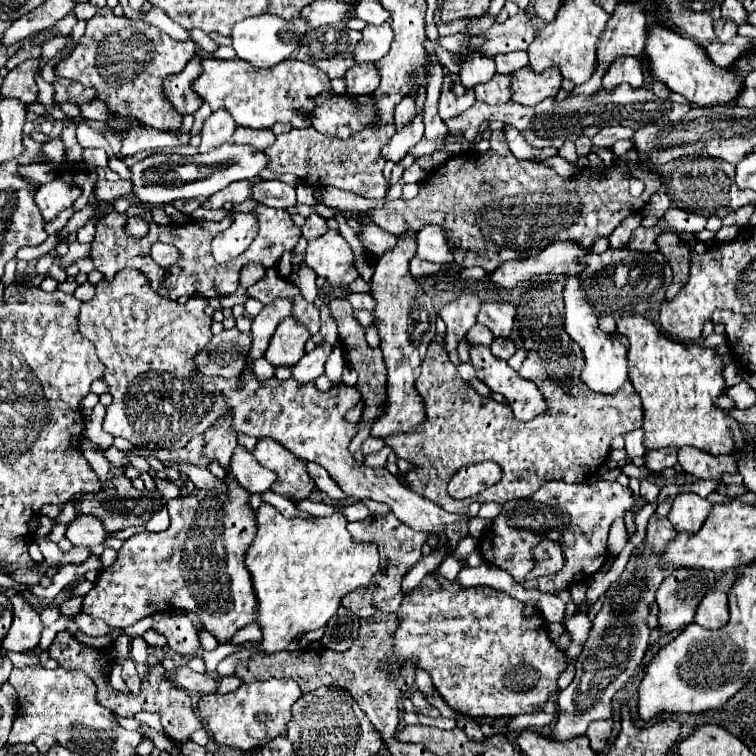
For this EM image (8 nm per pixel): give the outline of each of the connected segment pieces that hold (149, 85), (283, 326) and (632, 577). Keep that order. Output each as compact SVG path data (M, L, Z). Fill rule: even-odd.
M104 7L86 23L86 33L80 37L78 47L54 67L54 73L92 87L96 99L104 101L116 115L134 117L142 125L160 131L174 131L182 127L182 115L164 95L162 81L166 75L180 73L194 53L196 45L192 41L176 41L142 19L120 17L110 7Z
M294 317L280 323L274 337L270 339L266 359L274 365L296 365L304 355L304 343L310 339L308 329Z
M654 513L646 527L646 539L632 551L624 573L610 585L608 597L602 601L602 607L596 613L576 663L574 681L558 695L560 715L554 729L550 731L554 739L568 741L572 737L584 735L592 721L608 719L612 715L614 695L640 673L650 647L650 627L646 625L646 619L650 615L650 607L656 603L656 591L666 579L666 569L660 565L660 561L666 545L674 537L676 531L672 523L666 517L658 517Z

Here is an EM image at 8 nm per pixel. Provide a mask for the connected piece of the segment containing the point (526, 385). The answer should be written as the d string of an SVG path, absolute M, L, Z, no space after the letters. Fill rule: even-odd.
M470 347L470 363L476 369L478 379L482 379L492 391L506 397L516 419L528 421L540 411L546 411L546 403L538 387L532 381L522 379L504 359L496 359L490 347Z

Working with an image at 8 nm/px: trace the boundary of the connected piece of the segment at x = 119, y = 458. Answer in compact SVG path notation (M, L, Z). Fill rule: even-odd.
M110 447L110 449L106 451L106 459L108 459L110 465L114 465L114 467L126 467L126 465L128 465L128 459L126 459L128 453L130 453L130 451L118 451L116 447Z

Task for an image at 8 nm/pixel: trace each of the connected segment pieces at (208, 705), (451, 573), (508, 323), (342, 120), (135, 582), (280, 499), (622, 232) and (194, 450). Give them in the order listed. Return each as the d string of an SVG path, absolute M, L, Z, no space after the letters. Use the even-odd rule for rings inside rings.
M268 679L268 681L256 681L256 683L244 683L240 689L220 695L202 695L200 703L198 703L198 715L204 723L204 727L208 729L208 733L220 743L220 745L228 745L228 747L238 747L238 749L252 749L252 747L260 747L266 745L268 741L276 739L276 735L284 735L286 731L286 723L290 721L290 707L298 701L298 697L302 695L300 687L296 685L296 681L292 679Z
M448 557L448 559L438 567L436 573L438 573L438 575L444 575L444 577L450 579L450 581L454 581L462 569L464 569L464 563L461 560L456 559L456 557L452 557L452 559Z
M482 303L478 321L486 325L496 337L508 337L516 319L516 309L510 303Z
M330 91L318 99L318 107L310 119L312 127L322 135L350 139L368 127L368 119L376 119L374 99L370 95L350 97Z
M228 485L226 493L212 493L200 501L190 501L190 493L184 497L176 497L168 501L170 511L170 527L168 539L164 541L158 535L154 541L154 533L136 533L128 541L124 541L122 549L118 549L116 565L100 571L96 587L84 597L82 611L106 621L110 627L130 627L136 621L164 611L194 611L204 627L216 637L218 643L230 643L234 633L242 627L256 621L256 595L252 591L252 577L244 565L246 551L256 535L254 511L248 507L250 493L238 485Z
M271 490L262 493L262 498L264 502L274 506L285 517L302 517L307 519L308 518L313 519L315 517L313 515L312 517L304 517L304 515L310 515L310 514L299 511L297 507L290 500L284 498L283 496Z
M630 215L628 219L624 219L624 223L620 227L616 227L616 231L610 235L610 247L612 249L624 249L626 243L630 241L632 231L642 223L642 215Z
M196 435L190 439L190 443L186 445L186 461L198 465L198 467L206 467L208 465L208 459L202 457L202 445L204 445L204 439L202 435Z

